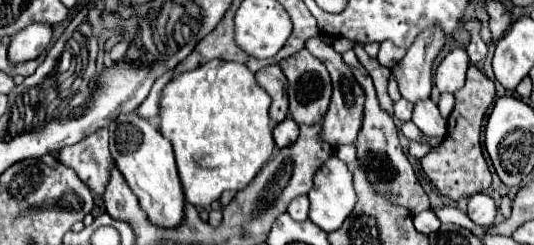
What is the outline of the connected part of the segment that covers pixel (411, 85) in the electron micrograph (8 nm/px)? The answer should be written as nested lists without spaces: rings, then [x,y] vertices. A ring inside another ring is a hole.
[[[429,27],[419,33],[407,55],[391,69],[403,99],[417,103],[431,95],[433,61],[445,47],[445,33],[441,27]]]

